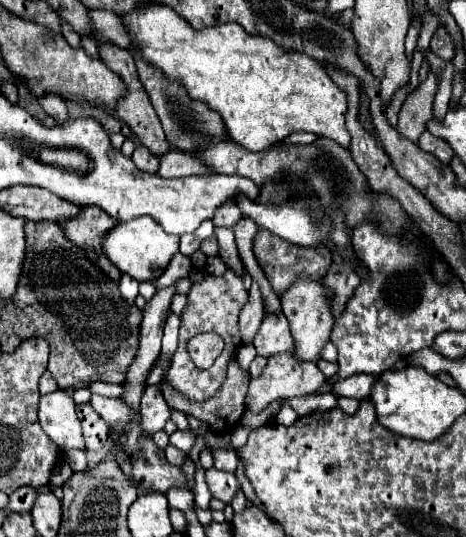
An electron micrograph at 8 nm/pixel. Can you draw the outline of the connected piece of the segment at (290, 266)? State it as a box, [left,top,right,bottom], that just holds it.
[253,229,331,295]

